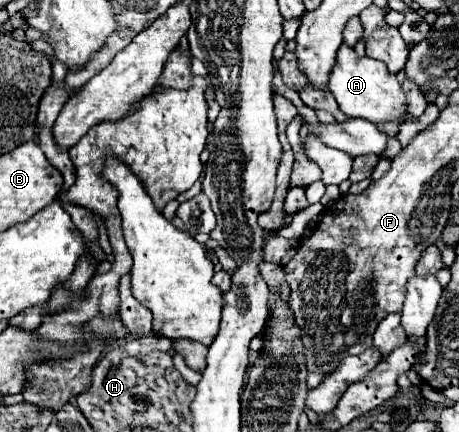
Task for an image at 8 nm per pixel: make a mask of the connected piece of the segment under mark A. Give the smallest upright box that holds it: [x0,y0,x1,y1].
[328,45,406,123]

